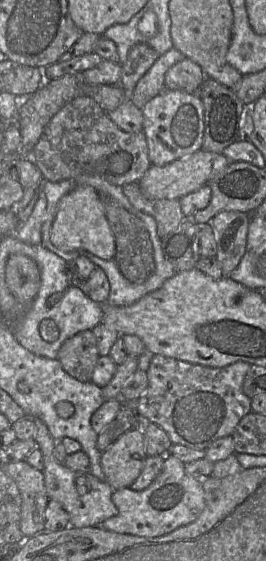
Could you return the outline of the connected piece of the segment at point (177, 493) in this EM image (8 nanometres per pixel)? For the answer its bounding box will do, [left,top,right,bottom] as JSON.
[97,454,205,537]

